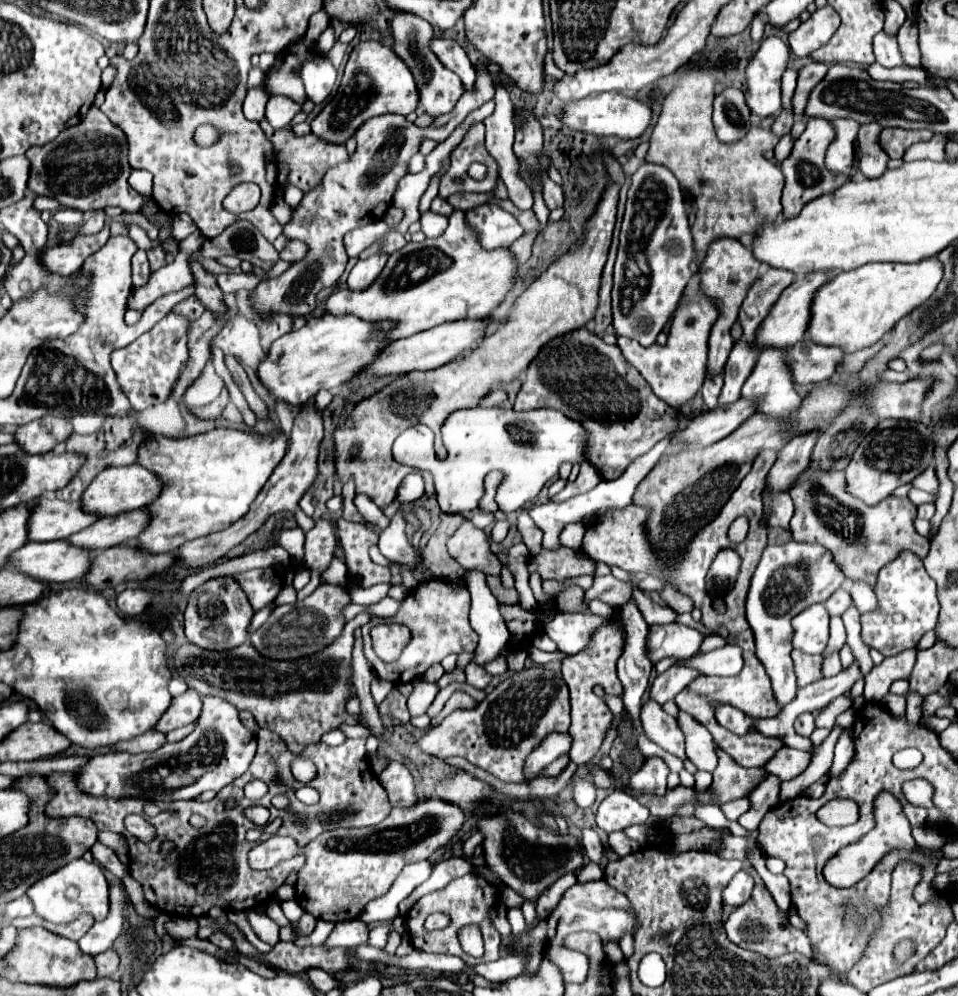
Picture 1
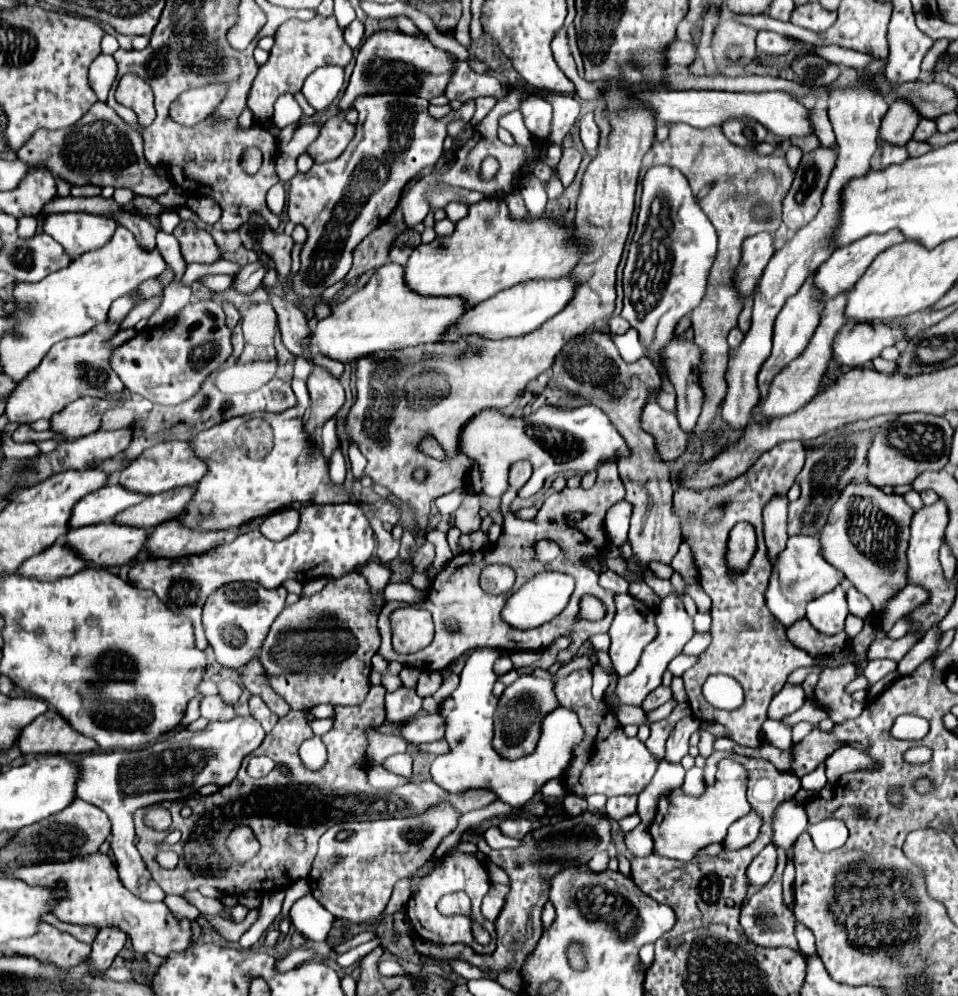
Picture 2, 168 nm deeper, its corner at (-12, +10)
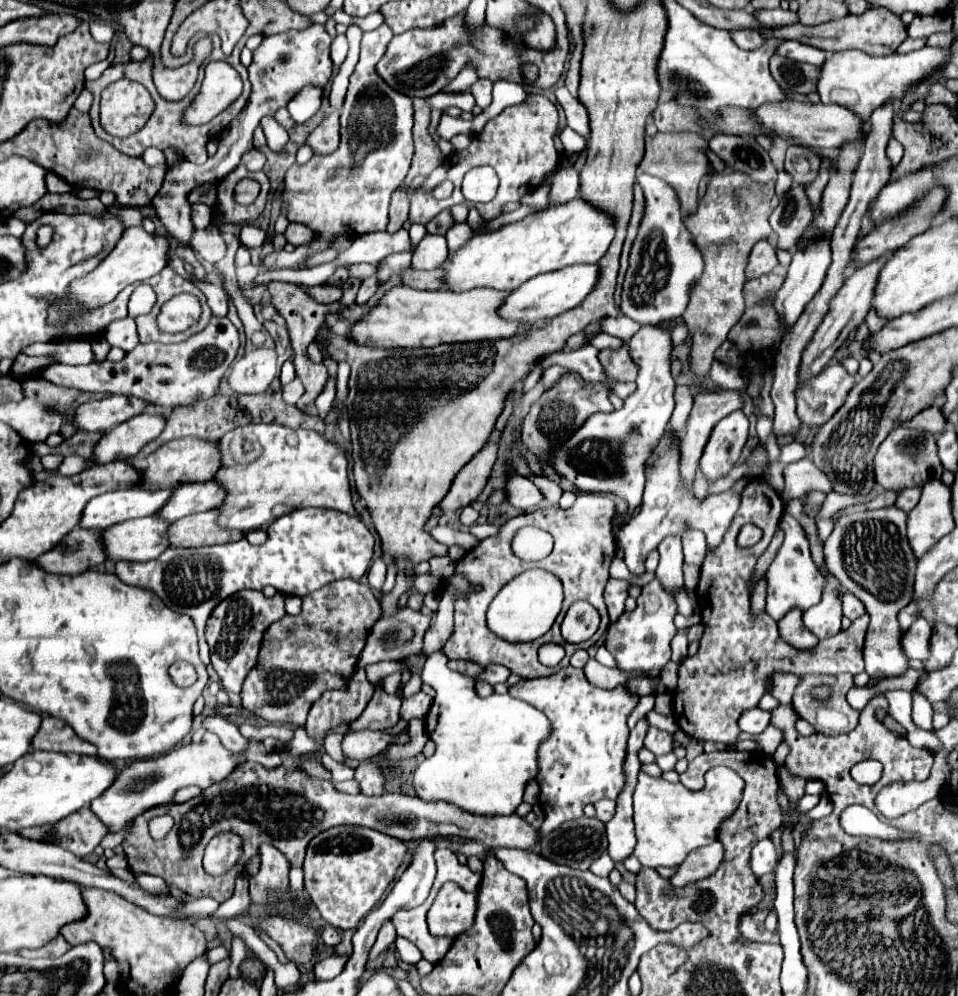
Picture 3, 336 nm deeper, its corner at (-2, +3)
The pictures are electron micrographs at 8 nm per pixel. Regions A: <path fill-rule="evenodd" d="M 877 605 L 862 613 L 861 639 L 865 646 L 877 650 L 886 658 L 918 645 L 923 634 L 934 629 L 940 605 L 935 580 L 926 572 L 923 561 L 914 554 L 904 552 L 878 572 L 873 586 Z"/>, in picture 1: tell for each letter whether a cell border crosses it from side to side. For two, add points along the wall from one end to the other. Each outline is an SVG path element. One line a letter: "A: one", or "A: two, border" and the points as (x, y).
A: one

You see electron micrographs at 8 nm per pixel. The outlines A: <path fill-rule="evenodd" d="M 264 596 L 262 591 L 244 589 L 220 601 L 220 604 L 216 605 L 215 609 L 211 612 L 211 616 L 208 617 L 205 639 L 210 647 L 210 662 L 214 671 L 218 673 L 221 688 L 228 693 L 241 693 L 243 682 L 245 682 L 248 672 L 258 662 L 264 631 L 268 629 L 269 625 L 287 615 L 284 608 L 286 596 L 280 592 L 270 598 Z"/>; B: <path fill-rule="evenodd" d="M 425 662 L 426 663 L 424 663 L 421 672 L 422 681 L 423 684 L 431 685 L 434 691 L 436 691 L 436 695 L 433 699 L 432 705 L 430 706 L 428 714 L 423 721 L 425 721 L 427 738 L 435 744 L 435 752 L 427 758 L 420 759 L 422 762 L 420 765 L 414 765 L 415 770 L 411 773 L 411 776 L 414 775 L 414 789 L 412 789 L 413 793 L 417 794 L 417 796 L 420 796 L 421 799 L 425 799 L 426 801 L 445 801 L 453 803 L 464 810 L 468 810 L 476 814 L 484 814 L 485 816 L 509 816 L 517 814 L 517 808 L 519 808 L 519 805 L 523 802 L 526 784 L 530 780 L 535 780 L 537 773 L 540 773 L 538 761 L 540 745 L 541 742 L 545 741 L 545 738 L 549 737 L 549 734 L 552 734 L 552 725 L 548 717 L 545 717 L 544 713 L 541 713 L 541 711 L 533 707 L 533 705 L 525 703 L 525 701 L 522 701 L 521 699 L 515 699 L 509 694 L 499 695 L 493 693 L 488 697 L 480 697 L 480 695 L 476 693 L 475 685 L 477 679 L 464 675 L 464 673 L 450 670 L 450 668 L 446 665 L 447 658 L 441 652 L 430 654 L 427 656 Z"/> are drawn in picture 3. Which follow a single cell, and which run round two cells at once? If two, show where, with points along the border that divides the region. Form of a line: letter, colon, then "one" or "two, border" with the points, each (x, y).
A: one
B: one

